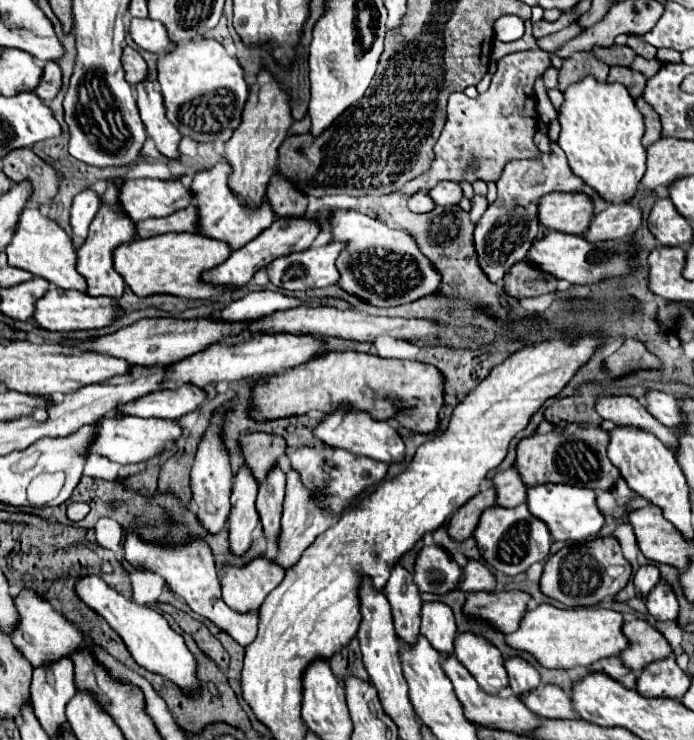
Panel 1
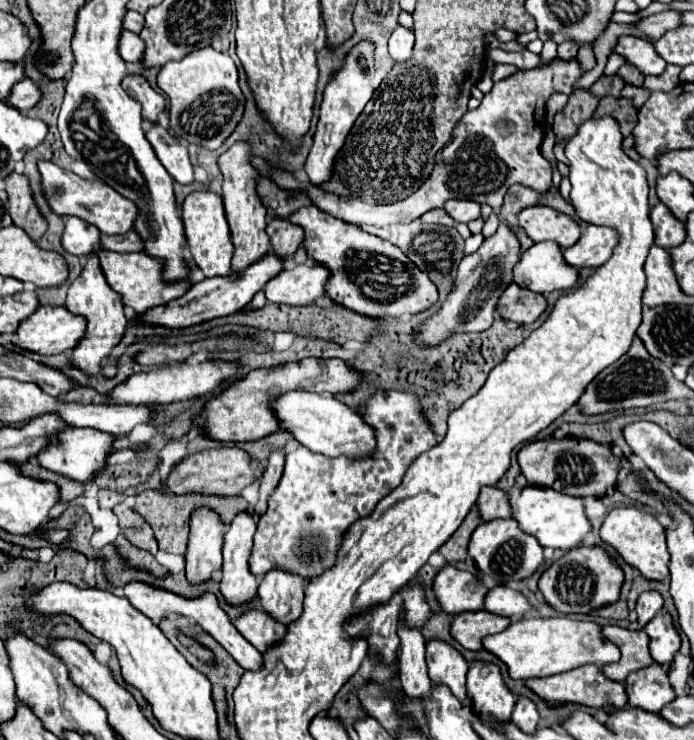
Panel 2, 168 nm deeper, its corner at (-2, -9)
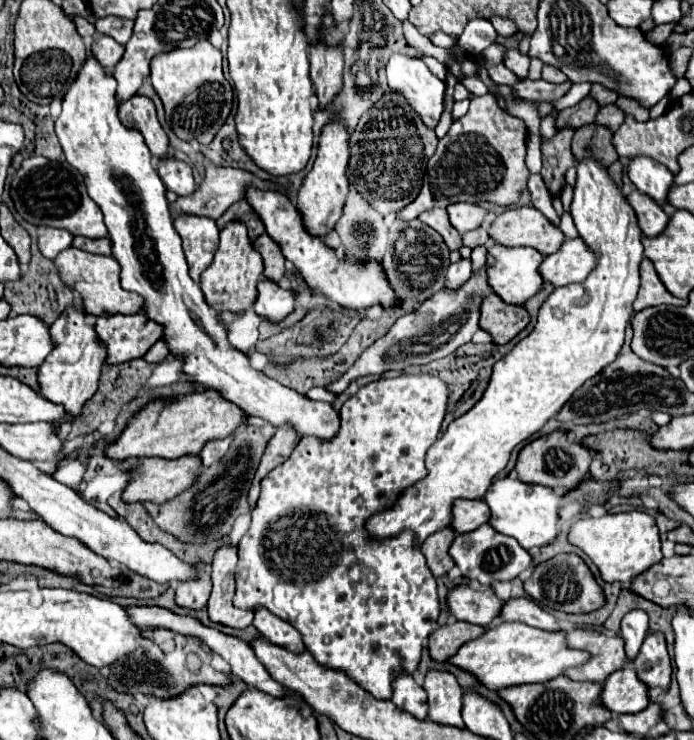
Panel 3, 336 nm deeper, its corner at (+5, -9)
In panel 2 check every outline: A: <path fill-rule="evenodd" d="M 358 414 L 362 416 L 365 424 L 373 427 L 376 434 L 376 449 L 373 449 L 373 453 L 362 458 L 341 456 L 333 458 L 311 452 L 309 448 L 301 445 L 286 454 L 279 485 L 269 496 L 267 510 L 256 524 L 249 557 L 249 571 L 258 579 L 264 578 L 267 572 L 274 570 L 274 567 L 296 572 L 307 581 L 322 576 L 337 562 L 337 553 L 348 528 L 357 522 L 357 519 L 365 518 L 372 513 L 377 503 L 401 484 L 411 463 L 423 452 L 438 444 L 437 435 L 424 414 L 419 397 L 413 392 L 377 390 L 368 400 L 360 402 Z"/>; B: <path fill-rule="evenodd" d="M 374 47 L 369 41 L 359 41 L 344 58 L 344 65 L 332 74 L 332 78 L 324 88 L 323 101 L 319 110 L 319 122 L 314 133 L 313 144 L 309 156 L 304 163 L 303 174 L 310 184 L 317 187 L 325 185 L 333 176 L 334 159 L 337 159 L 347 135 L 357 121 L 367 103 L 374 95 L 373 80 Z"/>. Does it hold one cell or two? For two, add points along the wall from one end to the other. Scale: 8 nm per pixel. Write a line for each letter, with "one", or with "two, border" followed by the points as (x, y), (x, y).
A: one
B: one

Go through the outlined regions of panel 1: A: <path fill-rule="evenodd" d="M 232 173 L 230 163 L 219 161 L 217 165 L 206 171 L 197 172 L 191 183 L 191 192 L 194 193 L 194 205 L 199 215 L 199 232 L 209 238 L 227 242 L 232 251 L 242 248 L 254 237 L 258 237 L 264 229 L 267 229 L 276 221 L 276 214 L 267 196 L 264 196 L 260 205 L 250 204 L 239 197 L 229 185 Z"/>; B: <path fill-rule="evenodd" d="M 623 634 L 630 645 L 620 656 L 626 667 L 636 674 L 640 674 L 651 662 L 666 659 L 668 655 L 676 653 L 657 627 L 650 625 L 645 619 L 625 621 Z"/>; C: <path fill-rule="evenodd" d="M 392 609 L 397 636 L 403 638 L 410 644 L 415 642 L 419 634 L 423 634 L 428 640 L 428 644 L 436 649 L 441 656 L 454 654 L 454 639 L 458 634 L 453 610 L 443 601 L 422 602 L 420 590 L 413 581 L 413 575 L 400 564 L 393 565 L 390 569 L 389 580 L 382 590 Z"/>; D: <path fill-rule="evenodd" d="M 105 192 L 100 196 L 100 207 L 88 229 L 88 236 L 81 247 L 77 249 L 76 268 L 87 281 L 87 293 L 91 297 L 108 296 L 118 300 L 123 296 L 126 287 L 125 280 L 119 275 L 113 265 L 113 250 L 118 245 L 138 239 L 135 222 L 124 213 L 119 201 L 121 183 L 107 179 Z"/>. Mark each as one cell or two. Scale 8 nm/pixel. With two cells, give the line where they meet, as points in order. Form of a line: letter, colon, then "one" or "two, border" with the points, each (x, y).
A: one
B: one
C: two, border (422, 602), (419, 612), (420, 633)
D: one

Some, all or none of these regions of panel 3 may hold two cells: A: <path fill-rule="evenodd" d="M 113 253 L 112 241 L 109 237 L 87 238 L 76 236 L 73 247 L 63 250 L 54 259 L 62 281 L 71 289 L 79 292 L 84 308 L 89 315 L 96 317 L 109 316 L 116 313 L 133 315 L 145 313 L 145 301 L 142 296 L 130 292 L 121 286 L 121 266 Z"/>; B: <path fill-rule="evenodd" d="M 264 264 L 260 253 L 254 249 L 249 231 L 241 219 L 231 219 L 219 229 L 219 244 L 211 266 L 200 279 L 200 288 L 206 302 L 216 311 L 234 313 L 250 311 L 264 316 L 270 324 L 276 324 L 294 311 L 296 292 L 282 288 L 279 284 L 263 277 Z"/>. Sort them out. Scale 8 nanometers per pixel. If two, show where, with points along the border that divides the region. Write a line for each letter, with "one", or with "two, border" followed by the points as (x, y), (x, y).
A: two, border (73, 247), (79, 247), (92, 253), (111, 255)
B: two, border (263, 277), (256, 284), (253, 308)

